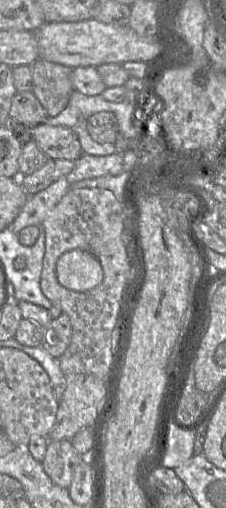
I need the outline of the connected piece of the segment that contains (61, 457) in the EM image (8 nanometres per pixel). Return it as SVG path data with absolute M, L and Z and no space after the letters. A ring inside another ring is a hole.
M71 440L49 441L42 466L55 484L69 489L74 469L82 460Z

